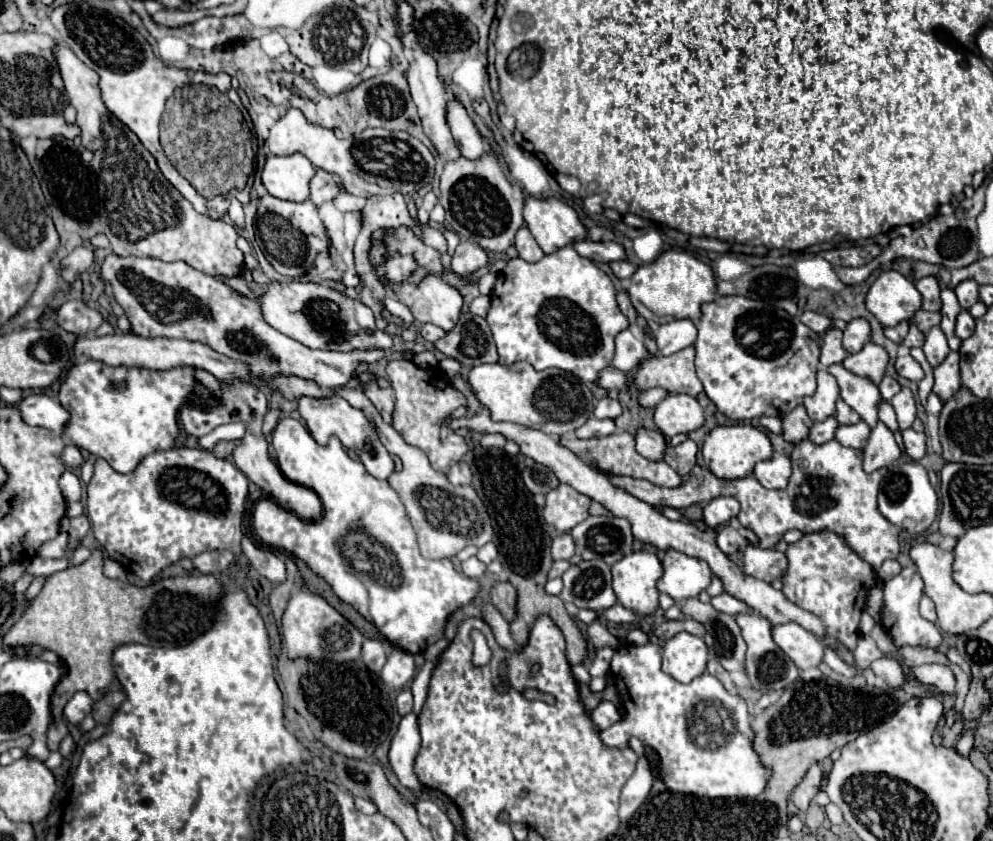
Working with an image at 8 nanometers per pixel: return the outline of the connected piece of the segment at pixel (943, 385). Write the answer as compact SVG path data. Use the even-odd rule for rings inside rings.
M949 352L947 358L933 368L935 374L935 384L933 392L945 402L949 400L959 388L961 388L961 378L959 378L959 354Z

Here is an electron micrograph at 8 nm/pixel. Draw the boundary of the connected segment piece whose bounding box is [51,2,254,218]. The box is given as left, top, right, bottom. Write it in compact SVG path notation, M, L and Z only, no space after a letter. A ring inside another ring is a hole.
M69 2L69 4L57 6L51 14L51 24L57 28L61 40L77 54L77 58L83 60L89 68L93 68L99 74L99 88L101 88L101 98L103 98L105 106L125 126L129 126L129 130L133 130L139 136L143 146L155 156L155 160L157 160L161 172L165 174L165 178L195 206L197 212L207 214L211 218L221 218L227 212L232 197L237 198L243 205L249 202L254 175L249 177L247 185L242 190L234 188L227 196L215 196L211 202L207 202L173 168L173 164L167 160L167 156L163 156L163 148L159 144L159 120L161 120L161 114L163 114L163 108L165 108L165 100L173 94L175 88L181 88L185 84L197 84L197 82L217 86L219 90L226 92L228 98L241 110L253 135L253 123L237 91L231 88L231 76L229 74L225 74L225 72L207 74L207 72L179 70L179 68L167 66L163 60L159 60L153 54L149 42L133 26L129 26L123 18L113 16L111 12L107 12L103 8L95 8L89 2ZM227 88L231 89L227 92Z

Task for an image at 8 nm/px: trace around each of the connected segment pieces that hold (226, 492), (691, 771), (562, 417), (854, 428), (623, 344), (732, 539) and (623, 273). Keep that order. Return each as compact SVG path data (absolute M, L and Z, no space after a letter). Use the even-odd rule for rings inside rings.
M171 448L145 456L129 474L115 472L103 458L95 460L95 472L87 486L87 516L93 534L107 554L135 572L141 580L151 580L165 566L179 558L193 558L207 550L229 550L241 554L241 522L247 500L247 476L231 460L215 458L201 448Z
M655 642L643 646L619 646L612 657L610 671L616 688L624 702L627 716L613 726L601 731L601 740L607 746L623 748L632 737L641 738L661 758L661 778L667 788L681 794L695 794L701 798L751 798L759 796L771 778L767 768L753 748L751 716L741 696L729 694L715 676L701 674L691 684L681 684L661 672L663 648ZM699 700L719 700L733 716L737 732L733 738L717 750L697 748L687 732L687 716L693 712Z
M499 362L479 364L469 370L467 380L475 398L491 412L495 422L513 422L545 434L573 434L593 412L591 390L577 376L559 368L539 372L527 362L515 362L509 366Z
M861 420L857 424L841 424L837 430L835 430L835 440L843 446L851 446L851 448L863 448L865 442L867 442L867 436L869 436L869 426Z
M629 328L619 332L615 338L615 356L611 360L613 368L619 368L621 372L633 370L643 358L647 356L647 348L643 340L639 340Z
M725 526L719 530L717 534L717 546L725 552L725 554L735 554L741 548L741 536L733 526Z
M615 260L615 262L609 262L609 266L617 278L629 278L635 272L635 266L627 260Z

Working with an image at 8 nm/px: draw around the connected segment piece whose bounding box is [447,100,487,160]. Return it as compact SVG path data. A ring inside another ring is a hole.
M447 100L447 124L465 158L475 160L487 150L487 146L483 146L481 142L479 130L475 128L473 120L459 100Z

